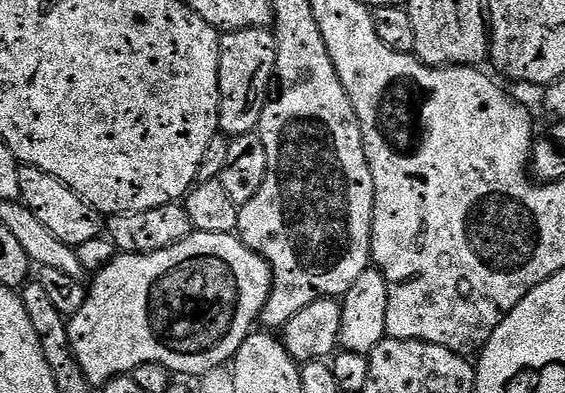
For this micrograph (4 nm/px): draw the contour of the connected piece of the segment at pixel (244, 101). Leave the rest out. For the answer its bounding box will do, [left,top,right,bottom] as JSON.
[219,26,275,136]

